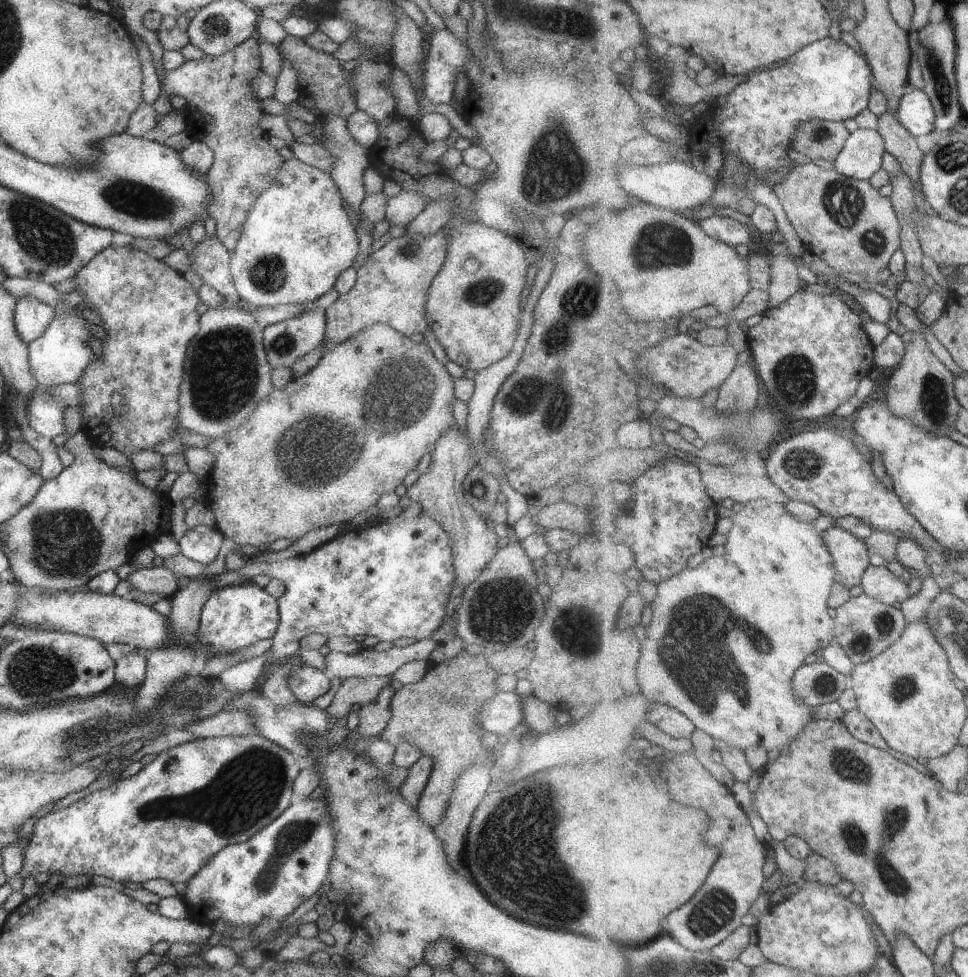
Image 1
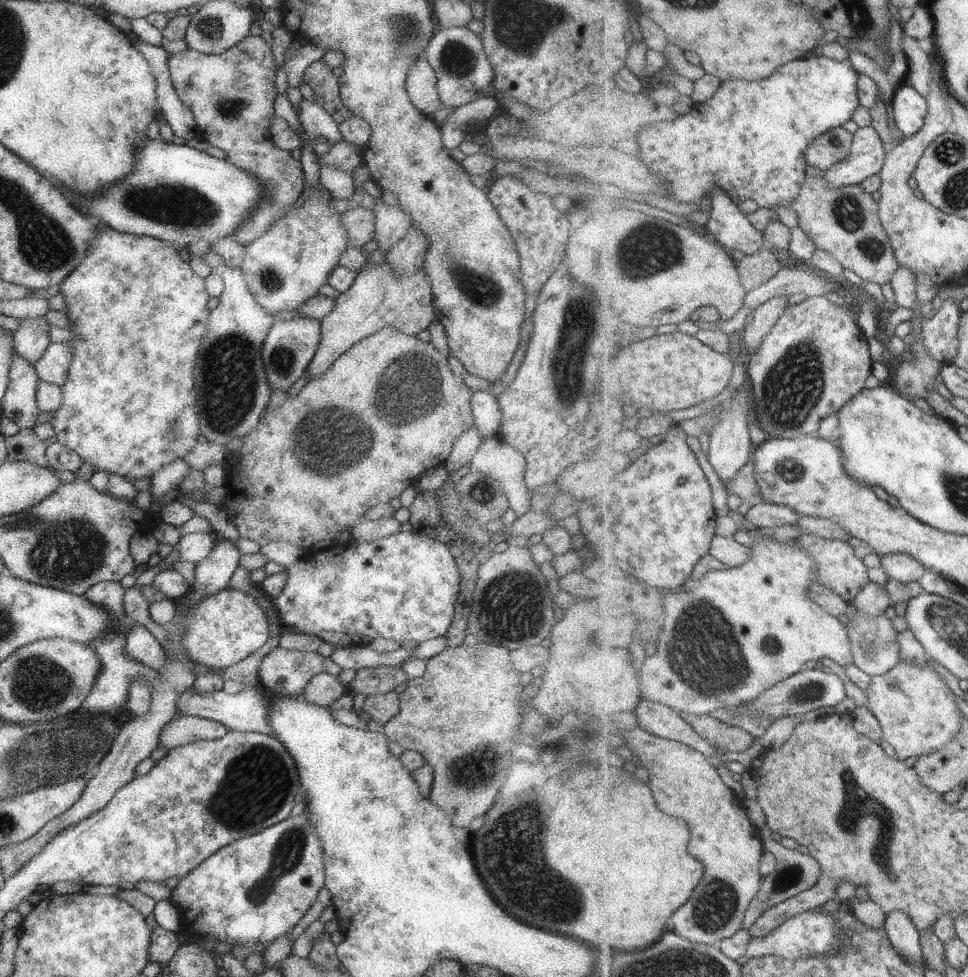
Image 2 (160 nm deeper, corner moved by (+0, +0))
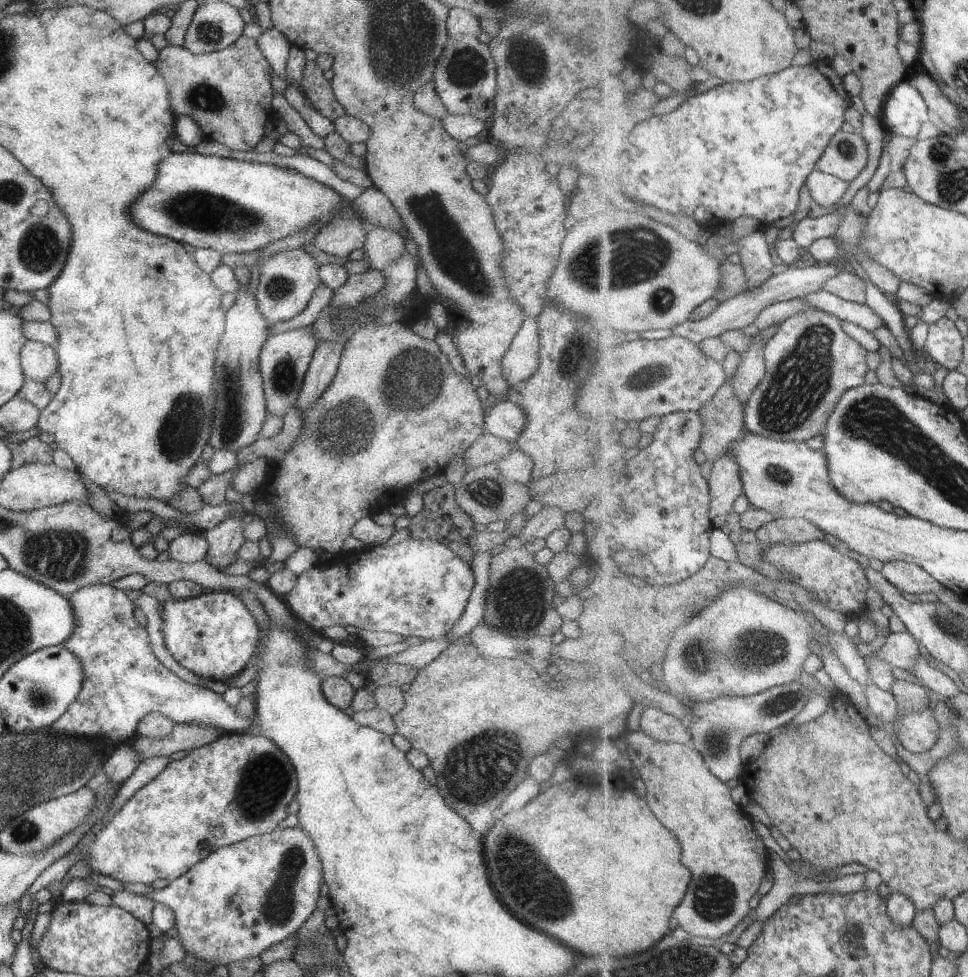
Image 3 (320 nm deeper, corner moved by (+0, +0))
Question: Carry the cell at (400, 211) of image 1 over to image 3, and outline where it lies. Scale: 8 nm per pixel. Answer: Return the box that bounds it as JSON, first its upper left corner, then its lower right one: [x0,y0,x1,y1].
[361,227,405,272]

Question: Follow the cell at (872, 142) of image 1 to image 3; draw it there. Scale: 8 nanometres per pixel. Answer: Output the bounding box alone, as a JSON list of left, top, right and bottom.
[806,168,849,208]

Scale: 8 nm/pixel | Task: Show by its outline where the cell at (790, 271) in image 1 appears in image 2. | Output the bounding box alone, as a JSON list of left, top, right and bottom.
[742,296,787,356]

